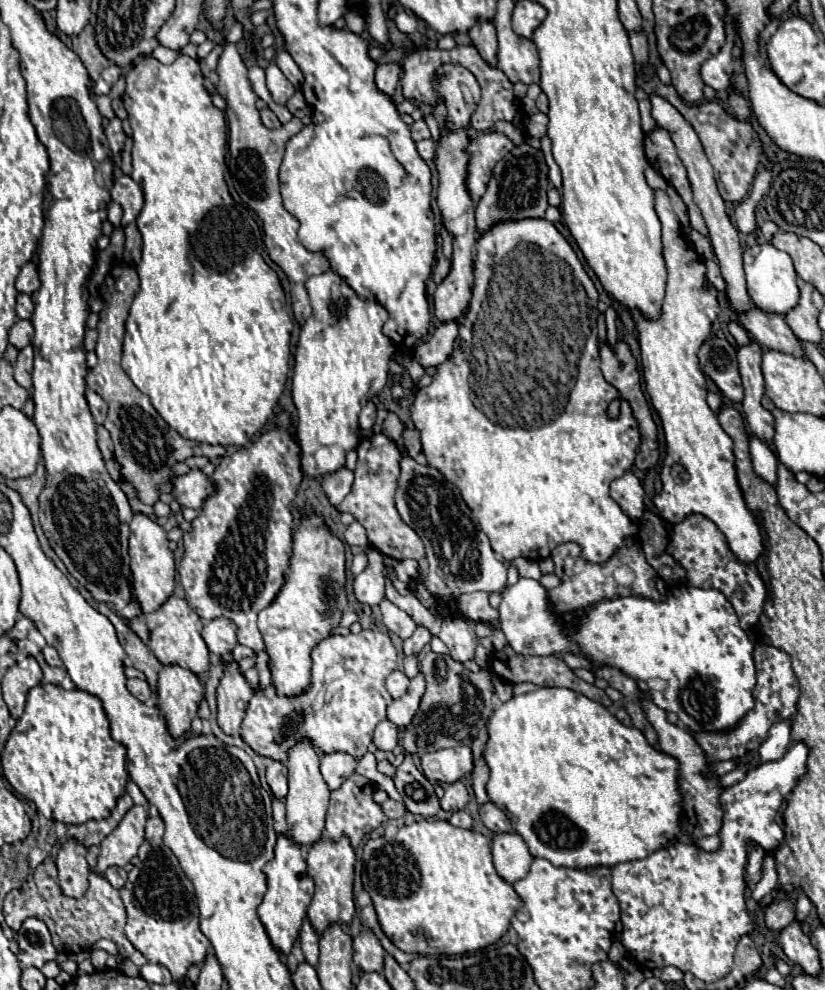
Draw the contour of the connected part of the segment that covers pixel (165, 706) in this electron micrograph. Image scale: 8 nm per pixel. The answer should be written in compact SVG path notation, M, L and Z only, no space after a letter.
M167 664L159 670L159 684L157 684L157 694L161 698L161 704L159 704L159 710L161 714L165 716L167 720L167 728L169 732L177 738L181 736L185 730L191 728L191 720L197 716L197 706L199 702L203 700L203 682L201 678L187 670L187 668L181 668L177 664Z

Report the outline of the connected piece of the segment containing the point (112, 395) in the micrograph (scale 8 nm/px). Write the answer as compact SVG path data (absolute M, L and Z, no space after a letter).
M115 266L109 274L100 294L104 300L104 310L99 313L99 340L97 340L97 366L89 372L87 384L91 390L101 394L109 404L109 414L105 420L105 426L111 432L113 444L115 444L115 460L121 466L121 478L135 490L137 500L143 504L155 504L159 502L159 494L173 490L173 464L183 462L191 456L207 456L211 460L225 454L223 446L211 446L211 444L199 444L193 442L193 448L189 440L181 438L167 422L159 416L159 412L151 406L149 398L135 388L135 384L129 380L129 376L121 367L123 334L125 334L125 320L131 308L131 298L139 290L139 276L131 266Z

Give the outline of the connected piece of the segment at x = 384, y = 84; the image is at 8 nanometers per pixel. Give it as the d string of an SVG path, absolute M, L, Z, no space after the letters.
M385 64L375 70L375 84L383 94L393 96L393 92L399 86L399 76L401 76L399 64Z

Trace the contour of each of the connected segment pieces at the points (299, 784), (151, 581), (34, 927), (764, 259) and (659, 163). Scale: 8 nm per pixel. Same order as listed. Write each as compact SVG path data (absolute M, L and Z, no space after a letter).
M301 740L291 750L287 750L287 768L289 768L289 794L287 794L287 834L299 842L301 846L315 844L323 834L323 822L327 814L327 802L329 802L329 788L323 782L323 776L319 772L319 752L311 742Z
M135 512L131 520L131 536L129 536L129 556L131 556L131 572L133 572L133 594L143 610L143 614L149 614L157 610L175 588L175 562L173 552L169 550L169 538L167 530L159 526L149 516Z
M27 918L21 924L17 932L17 942L19 942L17 958L23 966L43 968L45 962L57 956L57 950L51 942L51 934L45 922L39 922L39 918Z
M769 242L755 244L743 252L745 260L745 276L747 276L747 290L753 304L769 314L785 316L799 304L799 288L797 288L797 274L793 268L793 260L787 252L777 250Z
M655 128L649 136L645 136L645 154L649 154L649 160L653 160L653 166L665 176L665 180L683 198L683 202L687 206L687 212L689 212L689 218L691 218L691 226L697 232L707 232L707 226L705 226L705 220L701 216L701 210L693 202L687 170L685 170L683 162L677 156L677 150L675 150L675 144L671 140L671 134L667 130L663 130L663 128Z

